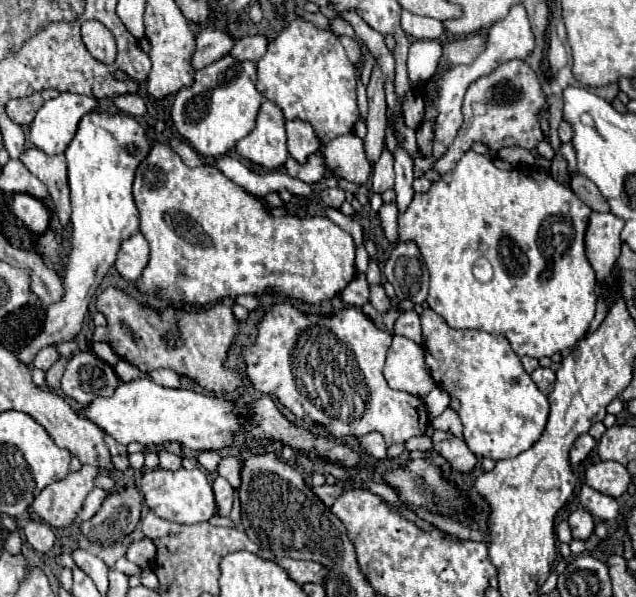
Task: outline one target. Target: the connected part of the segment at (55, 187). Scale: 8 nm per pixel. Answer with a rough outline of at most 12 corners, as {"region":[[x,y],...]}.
{"region":[[27,149],[23,165],[51,195],[55,217],[67,233],[71,205],[65,155]]}

